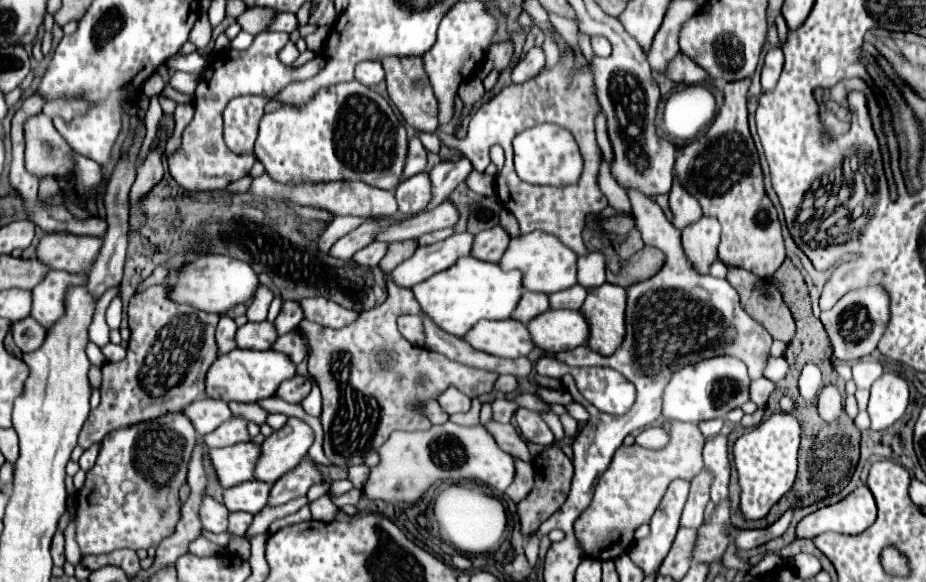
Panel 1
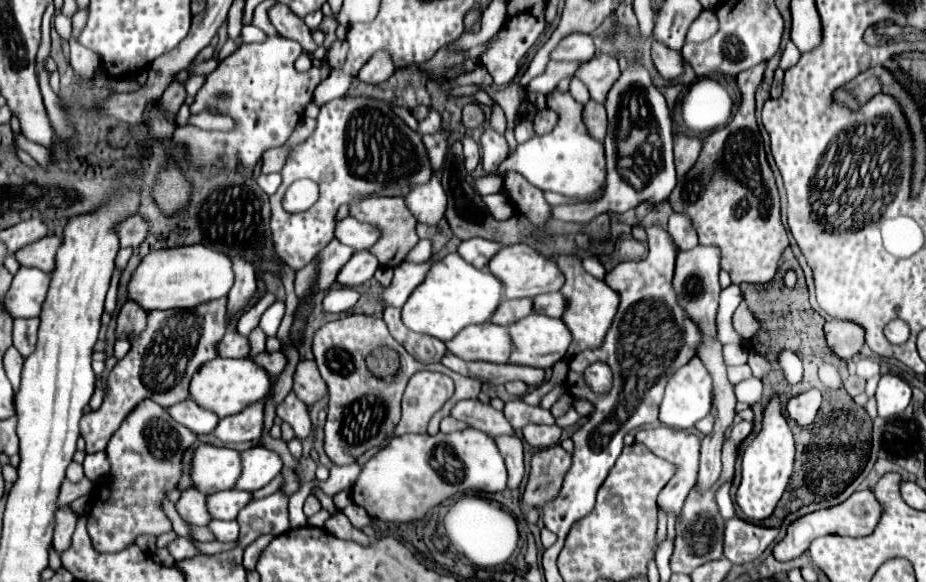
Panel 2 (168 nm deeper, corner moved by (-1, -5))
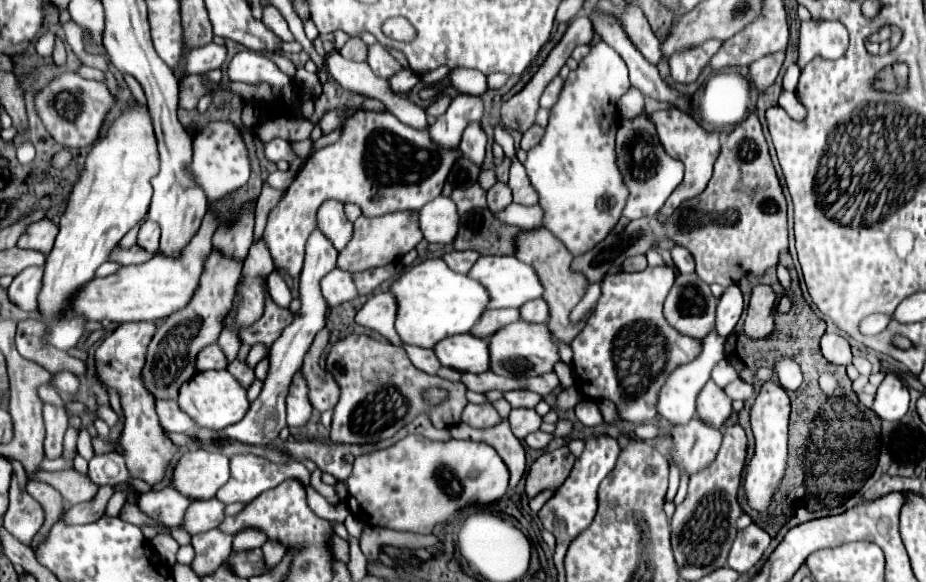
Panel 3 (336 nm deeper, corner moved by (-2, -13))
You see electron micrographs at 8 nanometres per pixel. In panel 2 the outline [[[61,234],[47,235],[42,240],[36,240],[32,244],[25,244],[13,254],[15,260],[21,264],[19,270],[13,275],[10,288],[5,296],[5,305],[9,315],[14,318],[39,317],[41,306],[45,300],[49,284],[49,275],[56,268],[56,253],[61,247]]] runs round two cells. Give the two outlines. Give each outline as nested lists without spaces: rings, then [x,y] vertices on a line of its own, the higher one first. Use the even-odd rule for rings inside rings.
[[[61,234],[47,235],[42,240],[36,240],[32,244],[25,244],[13,254],[15,260],[25,267],[40,268],[46,275],[56,268],[56,253],[61,247]]]
[[[21,266],[13,275],[5,296],[5,305],[12,319],[39,317],[48,284],[46,272],[40,268]]]

